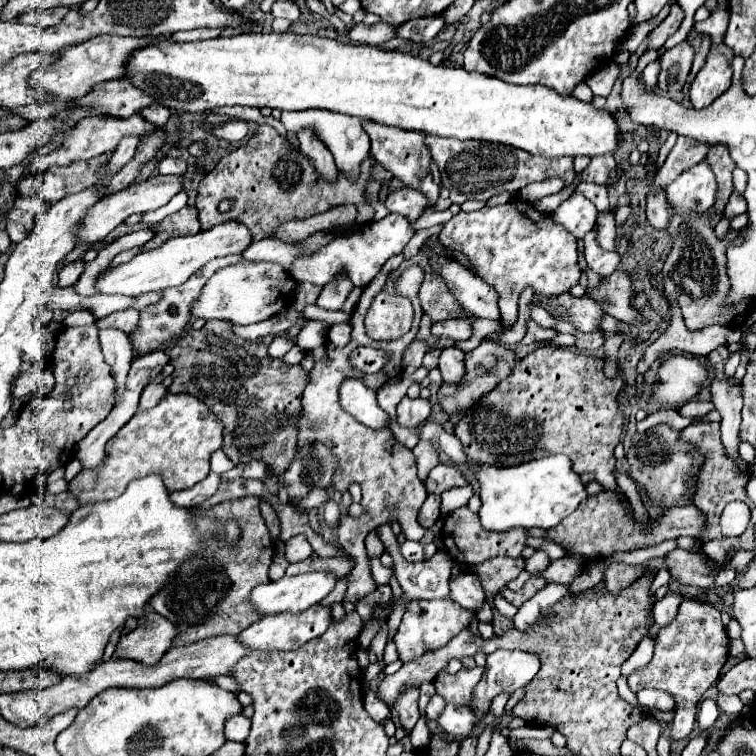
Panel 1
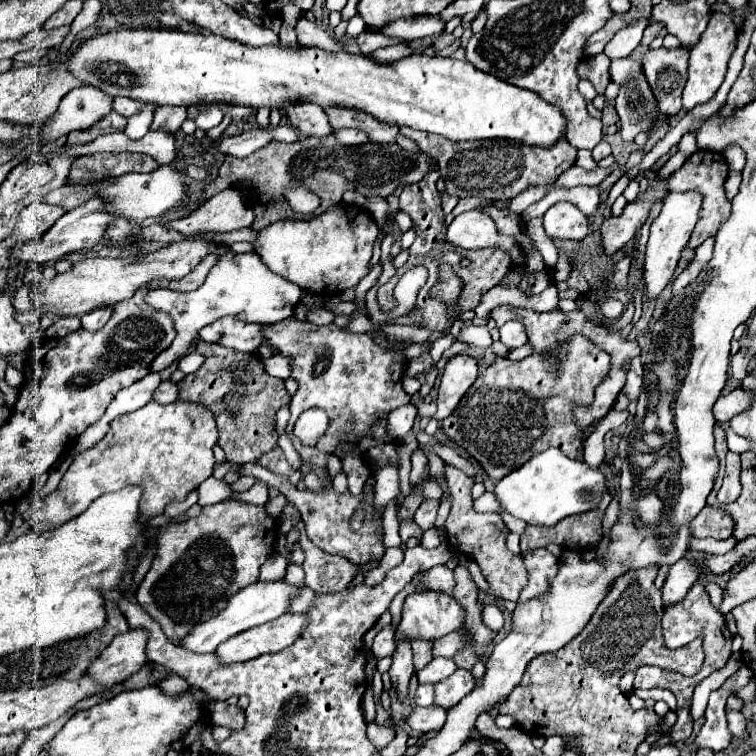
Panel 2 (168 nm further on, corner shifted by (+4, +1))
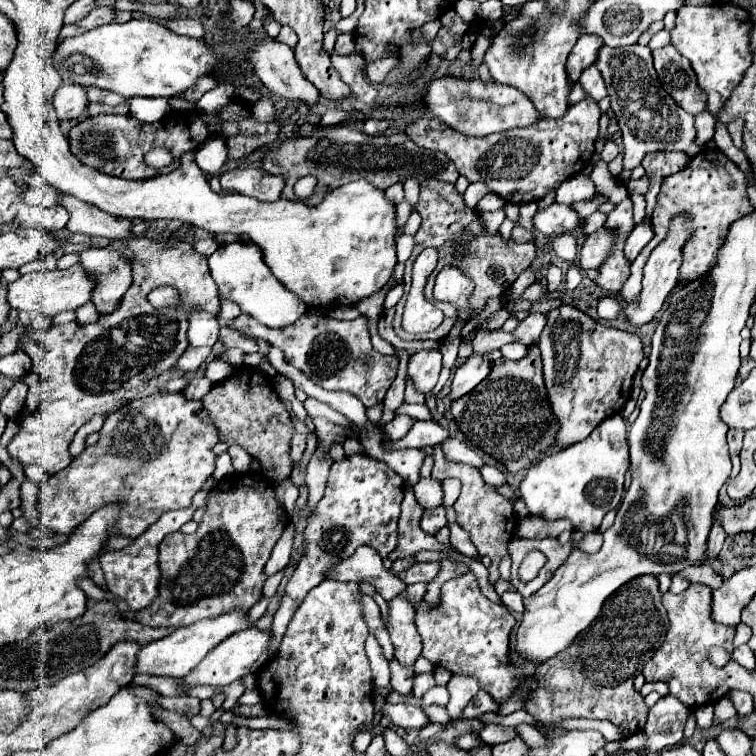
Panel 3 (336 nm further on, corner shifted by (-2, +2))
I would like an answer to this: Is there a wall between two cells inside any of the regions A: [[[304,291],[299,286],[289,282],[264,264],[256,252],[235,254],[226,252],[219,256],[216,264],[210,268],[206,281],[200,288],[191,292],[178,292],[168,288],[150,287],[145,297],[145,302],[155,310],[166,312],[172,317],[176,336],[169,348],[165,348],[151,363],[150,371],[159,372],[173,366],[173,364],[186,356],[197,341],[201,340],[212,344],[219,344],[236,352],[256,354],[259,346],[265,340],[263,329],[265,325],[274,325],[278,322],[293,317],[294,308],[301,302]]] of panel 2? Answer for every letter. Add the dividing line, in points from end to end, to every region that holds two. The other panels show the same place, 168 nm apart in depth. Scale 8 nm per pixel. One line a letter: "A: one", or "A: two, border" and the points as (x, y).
A: two, border (264, 325), (244, 321), (231, 314), (227, 314), (203, 327), (198, 332), (200, 339)

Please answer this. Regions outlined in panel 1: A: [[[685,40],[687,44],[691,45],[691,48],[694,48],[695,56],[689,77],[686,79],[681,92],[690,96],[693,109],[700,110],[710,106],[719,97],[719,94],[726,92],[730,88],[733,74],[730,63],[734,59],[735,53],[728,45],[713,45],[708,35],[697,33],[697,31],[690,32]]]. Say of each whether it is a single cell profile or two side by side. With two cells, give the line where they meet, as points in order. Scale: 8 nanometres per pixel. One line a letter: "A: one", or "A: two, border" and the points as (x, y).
A: two, border (712, 44), (703, 64), (691, 81), (687, 94)

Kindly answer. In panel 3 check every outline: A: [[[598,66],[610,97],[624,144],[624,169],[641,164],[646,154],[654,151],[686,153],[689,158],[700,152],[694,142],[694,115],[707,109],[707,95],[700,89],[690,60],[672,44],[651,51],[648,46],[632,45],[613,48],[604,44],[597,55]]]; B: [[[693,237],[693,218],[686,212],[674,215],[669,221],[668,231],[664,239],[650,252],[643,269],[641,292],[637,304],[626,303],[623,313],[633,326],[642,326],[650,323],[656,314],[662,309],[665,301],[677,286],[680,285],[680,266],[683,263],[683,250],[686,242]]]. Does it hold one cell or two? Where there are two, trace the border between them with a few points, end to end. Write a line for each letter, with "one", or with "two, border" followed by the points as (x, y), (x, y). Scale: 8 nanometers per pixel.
A: two, border (651, 51), (653, 69), (660, 84), (682, 108), (693, 116)
B: one

